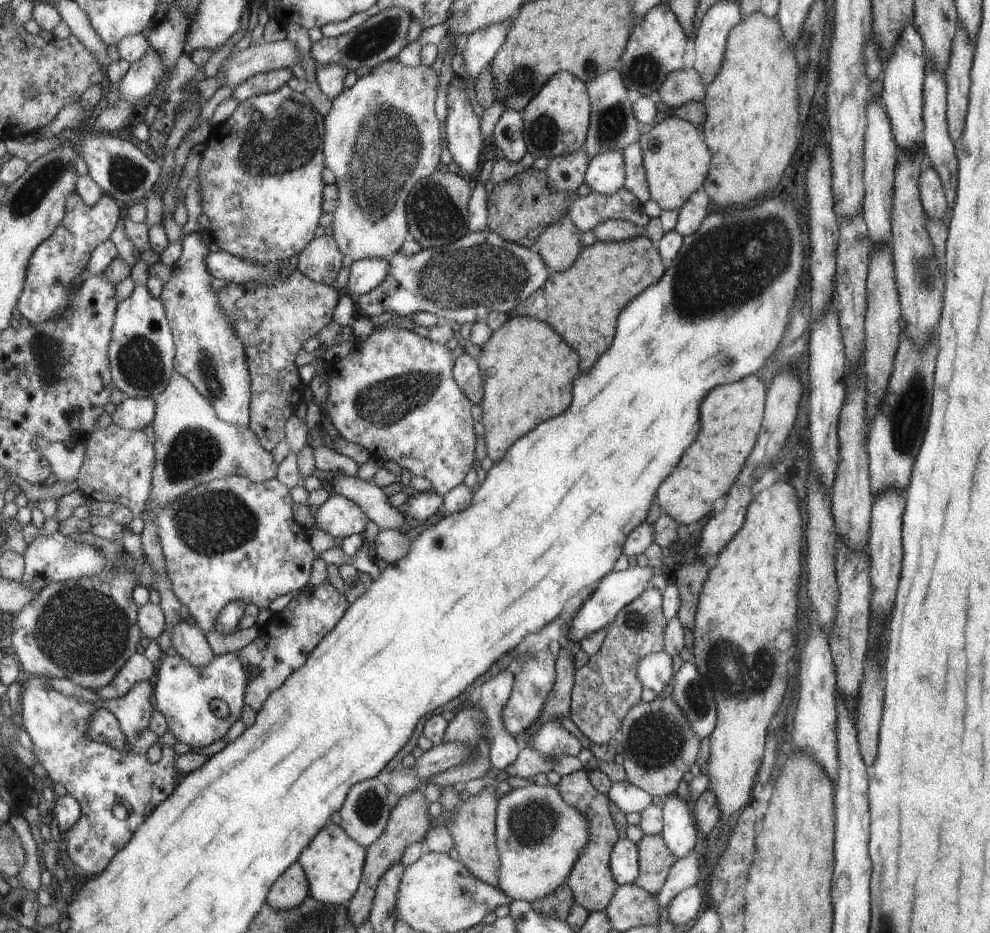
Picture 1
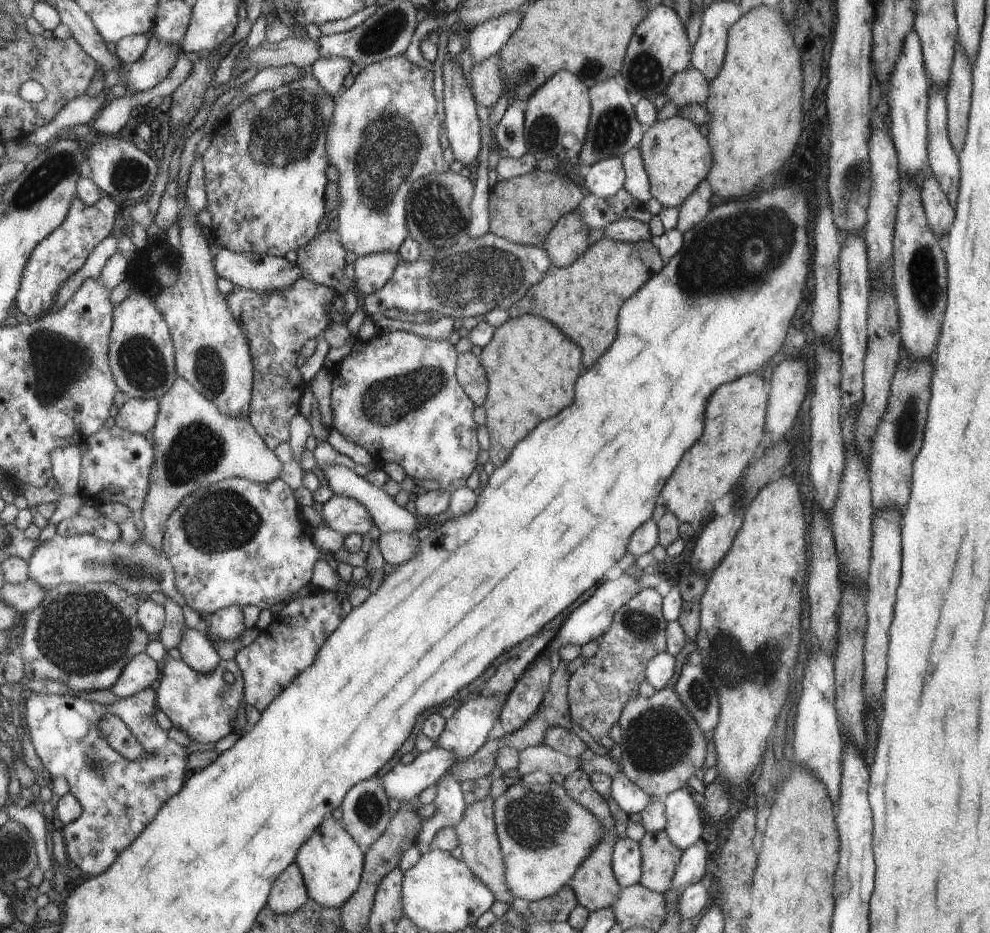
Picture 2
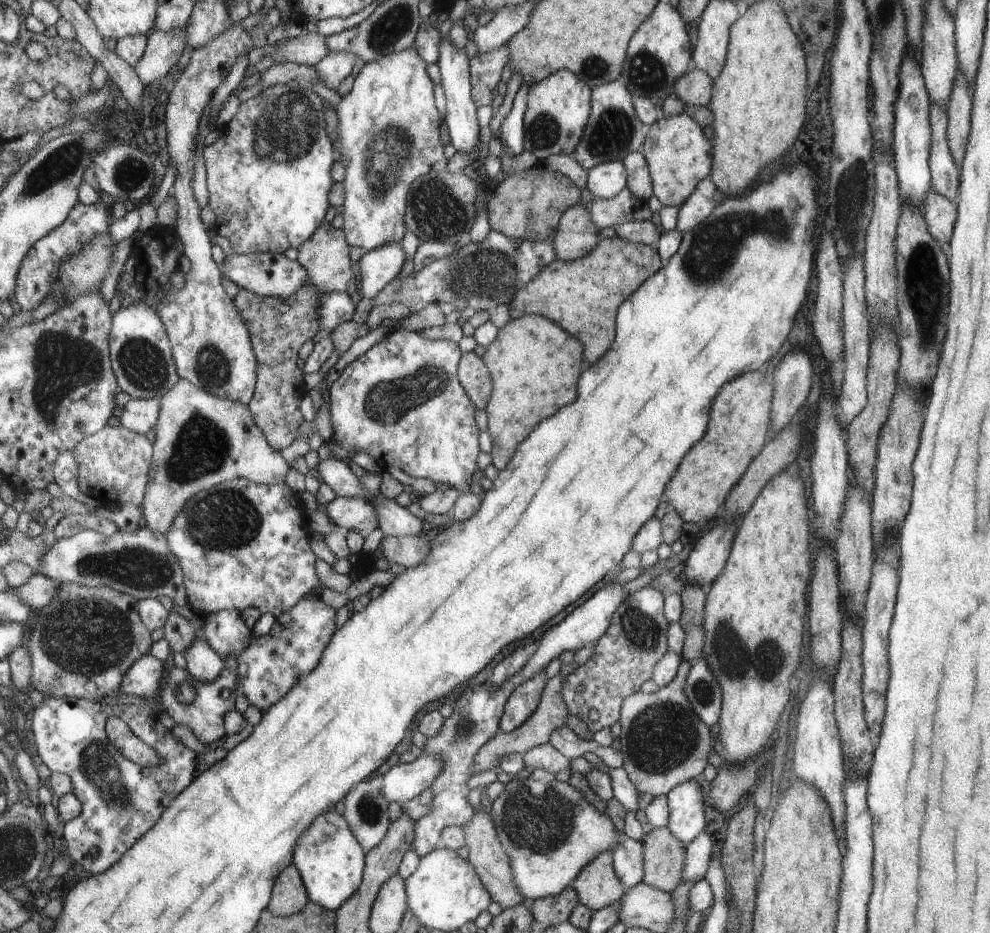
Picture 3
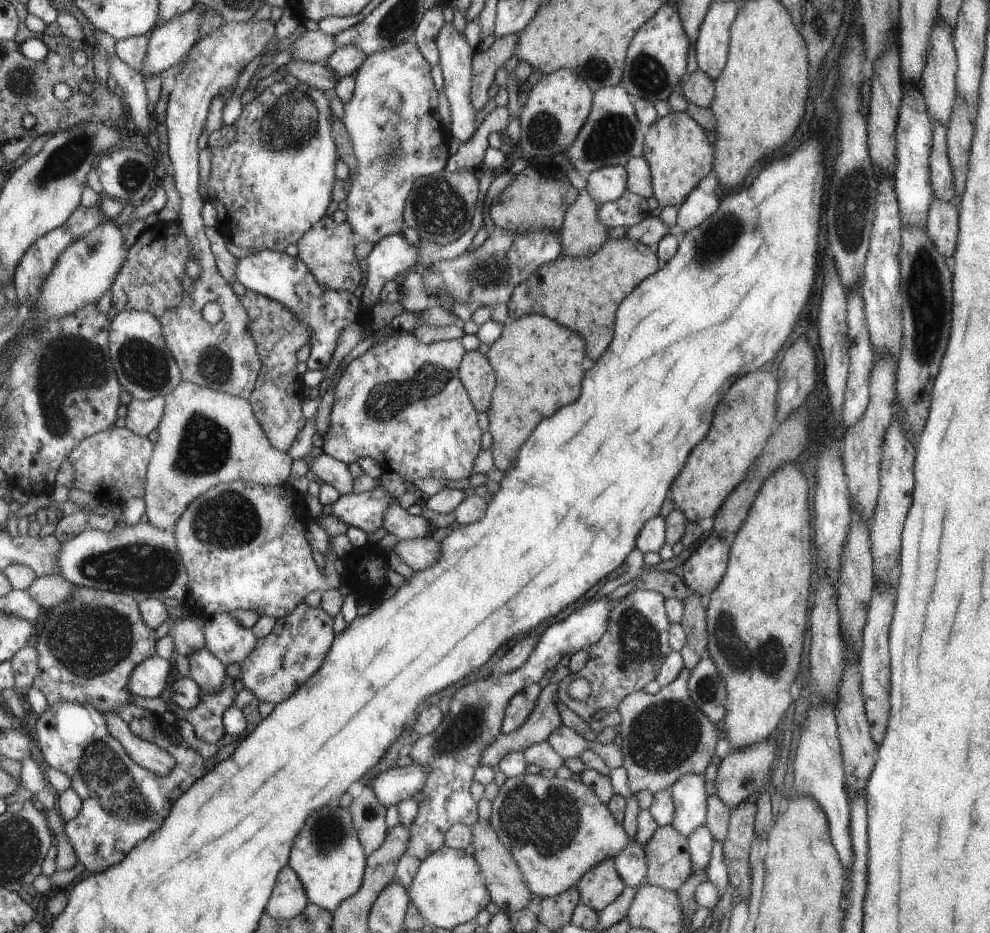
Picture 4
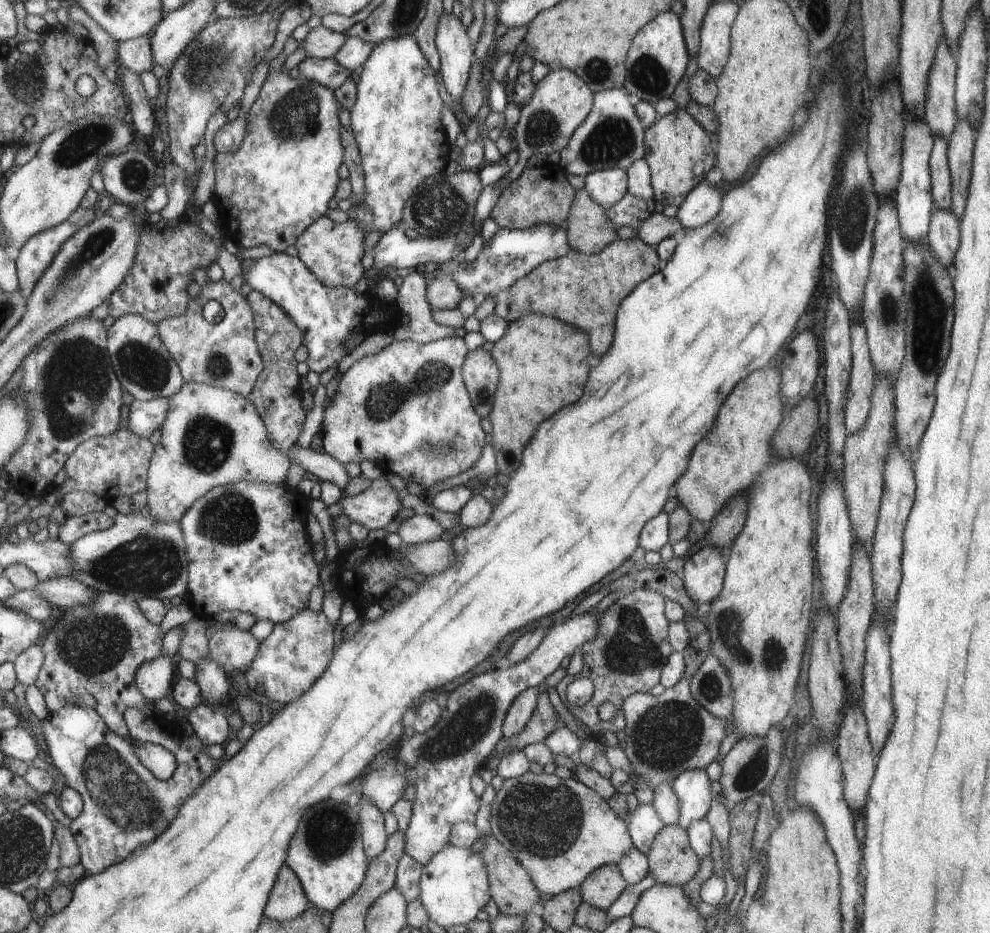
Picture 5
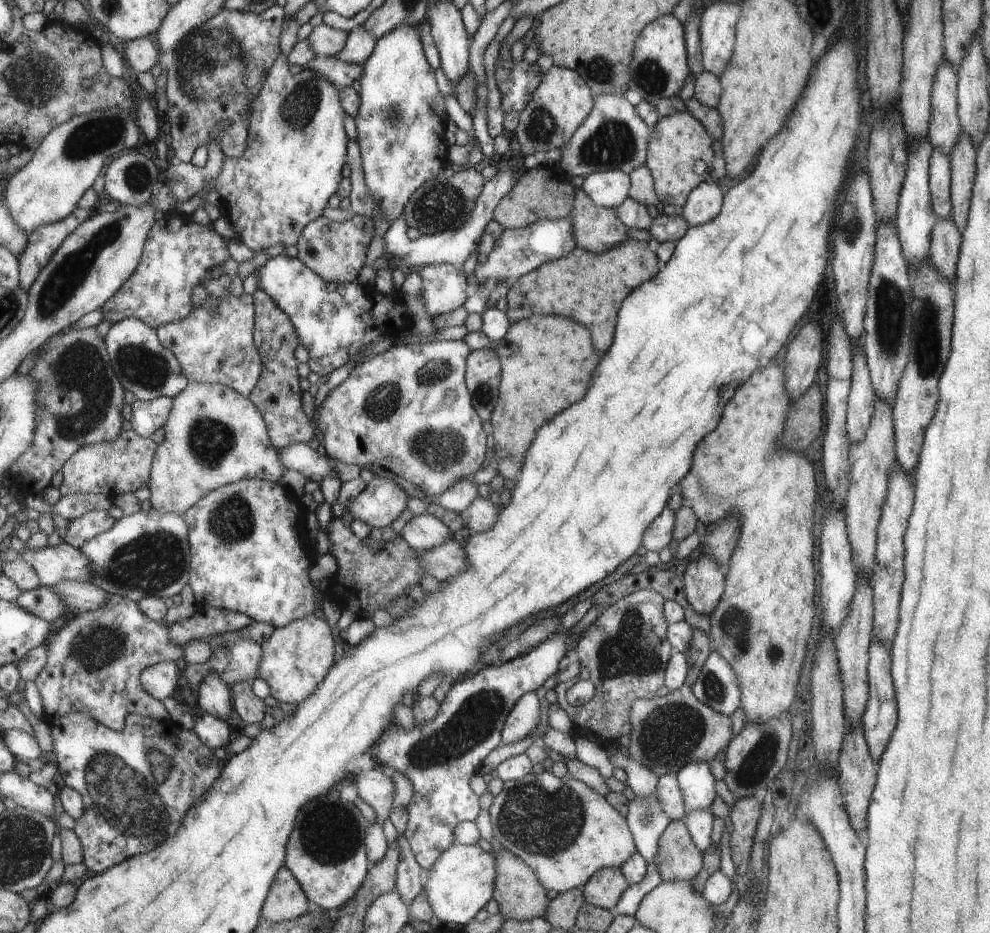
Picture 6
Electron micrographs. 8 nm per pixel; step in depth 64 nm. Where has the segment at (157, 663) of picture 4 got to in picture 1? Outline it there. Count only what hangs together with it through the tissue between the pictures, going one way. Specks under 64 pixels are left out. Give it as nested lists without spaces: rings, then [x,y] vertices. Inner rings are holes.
[[[136,652],[110,686],[105,686],[100,690],[95,690],[95,692],[104,700],[124,698],[144,678],[150,678],[152,672],[154,672],[154,662],[148,660],[144,653],[139,654]]]

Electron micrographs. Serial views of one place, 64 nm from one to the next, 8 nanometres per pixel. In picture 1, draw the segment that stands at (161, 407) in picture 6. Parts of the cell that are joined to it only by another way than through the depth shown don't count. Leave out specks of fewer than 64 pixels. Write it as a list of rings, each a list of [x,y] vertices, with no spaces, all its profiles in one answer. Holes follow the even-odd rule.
[[[154,397],[129,398],[117,406],[113,422],[131,431],[143,431],[157,418],[157,401]]]

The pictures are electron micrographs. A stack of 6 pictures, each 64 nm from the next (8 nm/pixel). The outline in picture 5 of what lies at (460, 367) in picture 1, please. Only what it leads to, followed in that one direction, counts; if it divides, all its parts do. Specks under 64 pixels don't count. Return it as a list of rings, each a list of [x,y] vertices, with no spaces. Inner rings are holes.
[[[482,348],[469,351],[463,376],[478,416],[488,417],[496,402],[497,387],[500,384],[497,360],[491,352]]]

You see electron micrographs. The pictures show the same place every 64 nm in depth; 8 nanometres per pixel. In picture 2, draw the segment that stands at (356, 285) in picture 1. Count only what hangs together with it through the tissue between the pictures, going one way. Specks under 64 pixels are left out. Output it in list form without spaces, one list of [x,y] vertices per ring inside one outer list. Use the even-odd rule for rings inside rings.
[[[376,252],[358,257],[354,262],[354,288],[359,296],[378,292],[394,274],[401,255],[399,252]]]

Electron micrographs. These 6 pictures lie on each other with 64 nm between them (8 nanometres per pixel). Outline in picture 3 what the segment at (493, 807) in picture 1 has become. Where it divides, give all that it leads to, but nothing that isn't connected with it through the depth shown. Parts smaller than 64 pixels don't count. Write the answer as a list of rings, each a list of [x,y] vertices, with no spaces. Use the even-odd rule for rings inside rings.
[[[478,807],[478,814],[474,815],[474,818],[468,824],[461,826],[461,828],[464,830],[465,845],[468,846],[468,860],[473,862],[474,868],[477,869],[492,899],[505,909],[522,905],[526,899],[515,883],[513,866],[509,854],[506,852],[505,846],[501,843],[501,839],[498,836],[492,813]]]

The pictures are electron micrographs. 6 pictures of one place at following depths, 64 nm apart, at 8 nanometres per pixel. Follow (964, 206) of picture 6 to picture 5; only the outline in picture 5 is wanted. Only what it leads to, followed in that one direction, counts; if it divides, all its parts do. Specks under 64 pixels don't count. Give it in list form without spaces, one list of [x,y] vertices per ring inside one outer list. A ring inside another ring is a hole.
[[[958,119],[957,130],[948,141],[949,167],[953,175],[953,206],[954,216],[962,218],[968,182],[970,182],[970,168],[972,168],[972,148],[974,148],[974,130],[972,126]]]

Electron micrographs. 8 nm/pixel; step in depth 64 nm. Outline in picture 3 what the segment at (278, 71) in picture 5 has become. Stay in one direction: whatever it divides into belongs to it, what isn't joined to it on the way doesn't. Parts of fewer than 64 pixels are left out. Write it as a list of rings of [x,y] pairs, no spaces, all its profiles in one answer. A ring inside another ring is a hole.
[[[278,84],[265,88],[254,98],[240,103],[240,108],[236,112],[236,116],[232,118],[222,130],[222,136],[203,149],[203,157],[205,158],[205,167],[207,172],[207,188],[209,190],[208,206],[214,210],[216,214],[216,224],[214,231],[220,234],[222,238],[226,238],[230,242],[230,246],[234,253],[248,254],[253,252],[272,252],[283,254],[288,248],[298,248],[302,243],[314,234],[314,231],[320,227],[320,222],[324,220],[324,214],[328,210],[328,190],[334,180],[332,180],[332,164],[334,164],[334,150],[331,138],[328,138],[326,132],[326,124],[324,124],[324,114],[322,114],[322,106],[316,108],[316,104],[320,106],[320,98],[310,87],[292,90],[287,84]]]

